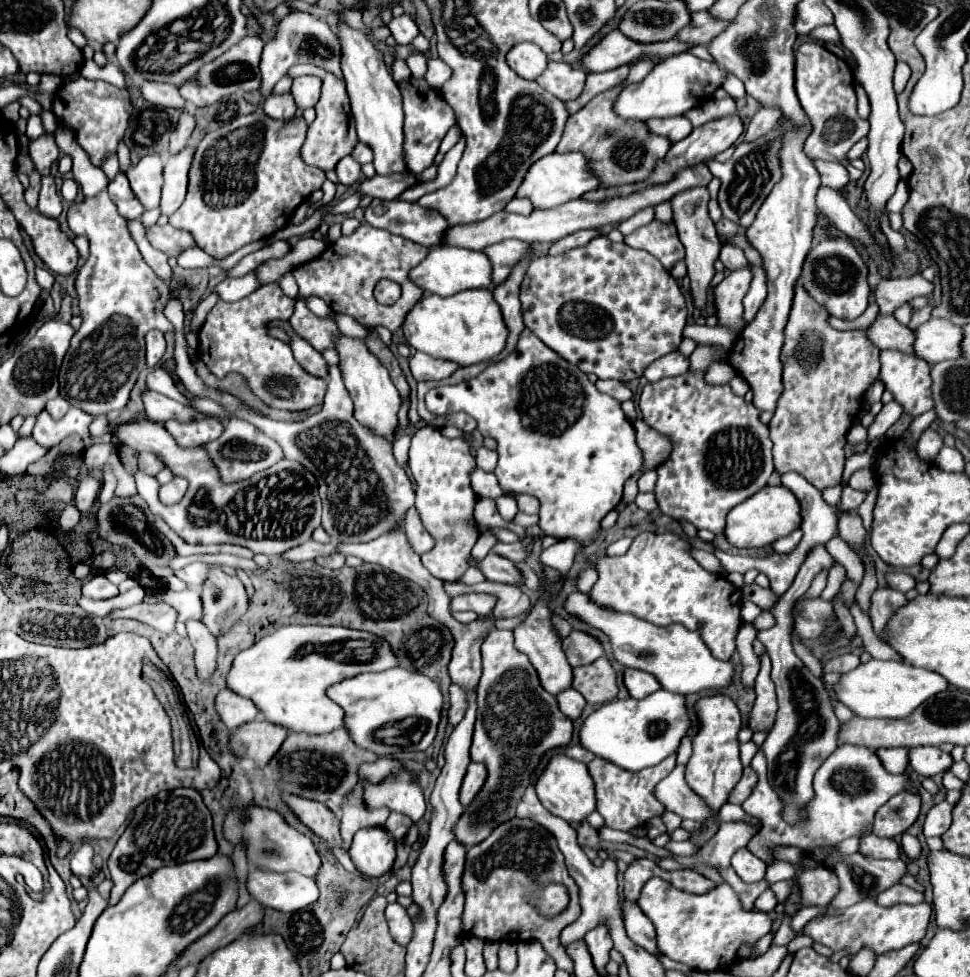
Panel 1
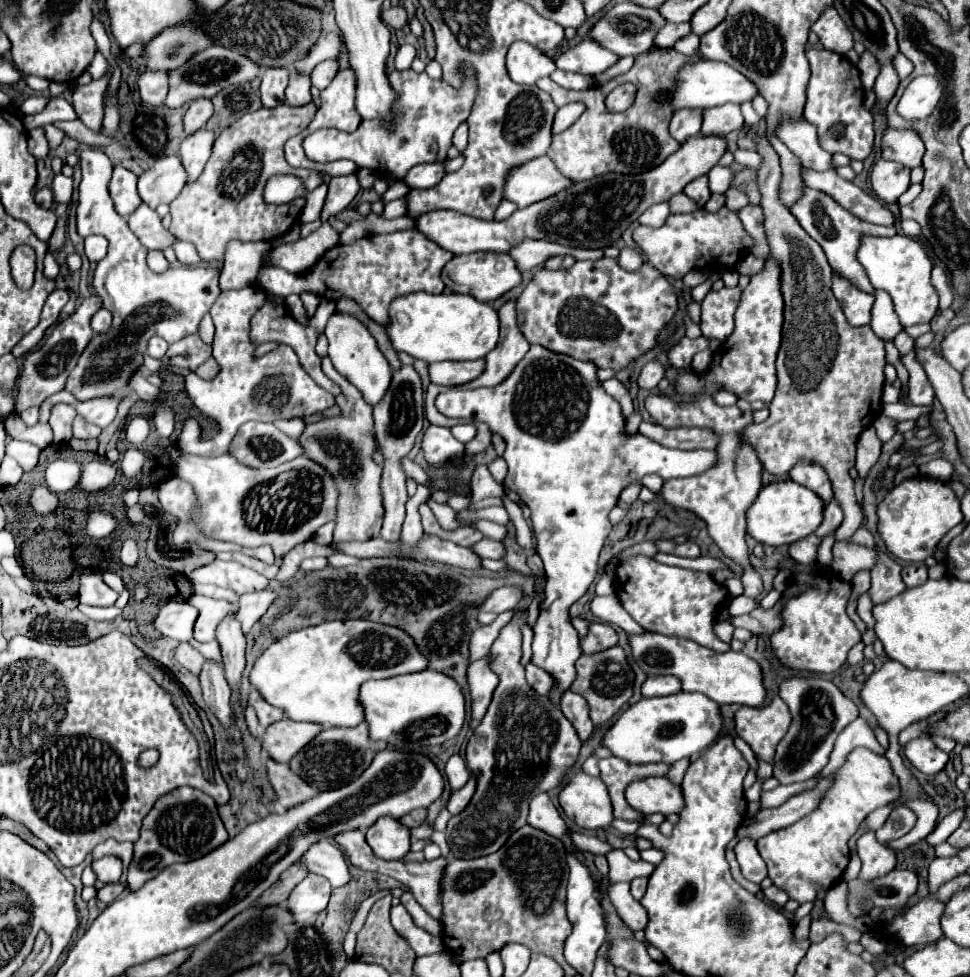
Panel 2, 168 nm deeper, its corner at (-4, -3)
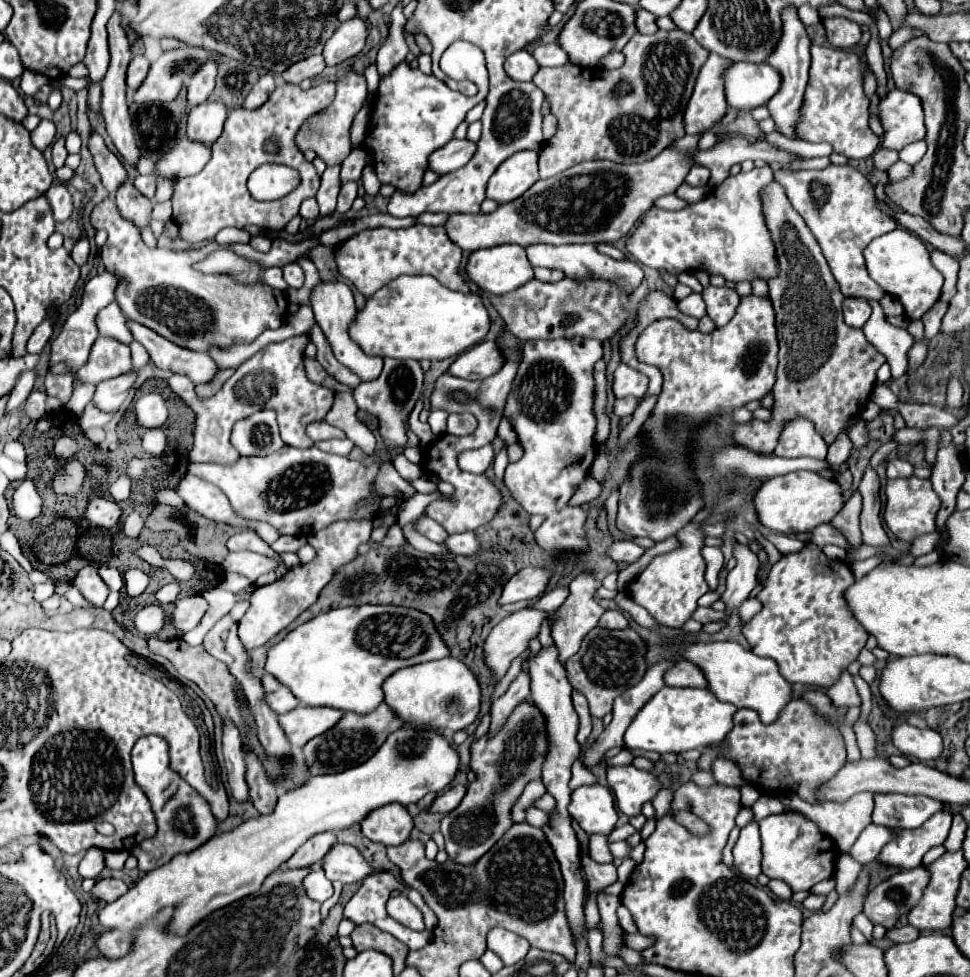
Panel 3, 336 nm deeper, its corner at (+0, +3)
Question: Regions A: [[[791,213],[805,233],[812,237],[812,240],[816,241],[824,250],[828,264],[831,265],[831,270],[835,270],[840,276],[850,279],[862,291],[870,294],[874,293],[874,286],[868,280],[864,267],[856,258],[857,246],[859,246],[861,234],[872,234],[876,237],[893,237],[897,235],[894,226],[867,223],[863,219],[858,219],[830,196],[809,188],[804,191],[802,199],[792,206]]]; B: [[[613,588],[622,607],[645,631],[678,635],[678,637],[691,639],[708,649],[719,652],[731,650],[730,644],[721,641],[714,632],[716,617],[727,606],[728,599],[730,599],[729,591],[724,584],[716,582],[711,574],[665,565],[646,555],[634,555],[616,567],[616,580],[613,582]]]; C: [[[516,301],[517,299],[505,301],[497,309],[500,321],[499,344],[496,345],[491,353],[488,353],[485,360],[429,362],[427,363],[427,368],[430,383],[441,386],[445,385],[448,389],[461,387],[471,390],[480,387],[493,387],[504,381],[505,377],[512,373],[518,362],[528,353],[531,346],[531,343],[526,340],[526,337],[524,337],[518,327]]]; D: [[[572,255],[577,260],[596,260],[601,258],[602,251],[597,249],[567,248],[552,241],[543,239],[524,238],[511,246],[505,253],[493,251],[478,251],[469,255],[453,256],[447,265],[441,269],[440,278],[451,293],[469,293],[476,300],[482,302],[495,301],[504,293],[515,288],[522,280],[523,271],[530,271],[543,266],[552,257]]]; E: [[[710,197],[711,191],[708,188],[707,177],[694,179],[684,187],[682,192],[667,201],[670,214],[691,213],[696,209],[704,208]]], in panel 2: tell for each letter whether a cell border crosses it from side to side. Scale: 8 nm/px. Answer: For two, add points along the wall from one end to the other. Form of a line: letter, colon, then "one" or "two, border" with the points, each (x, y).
A: one
B: one
C: two, border (485, 360), (483, 371), (472, 380), (459, 386)
D: two, border (506, 253), (515, 262), (520, 272)
E: two, border (680, 192), (683, 192), (699, 207)

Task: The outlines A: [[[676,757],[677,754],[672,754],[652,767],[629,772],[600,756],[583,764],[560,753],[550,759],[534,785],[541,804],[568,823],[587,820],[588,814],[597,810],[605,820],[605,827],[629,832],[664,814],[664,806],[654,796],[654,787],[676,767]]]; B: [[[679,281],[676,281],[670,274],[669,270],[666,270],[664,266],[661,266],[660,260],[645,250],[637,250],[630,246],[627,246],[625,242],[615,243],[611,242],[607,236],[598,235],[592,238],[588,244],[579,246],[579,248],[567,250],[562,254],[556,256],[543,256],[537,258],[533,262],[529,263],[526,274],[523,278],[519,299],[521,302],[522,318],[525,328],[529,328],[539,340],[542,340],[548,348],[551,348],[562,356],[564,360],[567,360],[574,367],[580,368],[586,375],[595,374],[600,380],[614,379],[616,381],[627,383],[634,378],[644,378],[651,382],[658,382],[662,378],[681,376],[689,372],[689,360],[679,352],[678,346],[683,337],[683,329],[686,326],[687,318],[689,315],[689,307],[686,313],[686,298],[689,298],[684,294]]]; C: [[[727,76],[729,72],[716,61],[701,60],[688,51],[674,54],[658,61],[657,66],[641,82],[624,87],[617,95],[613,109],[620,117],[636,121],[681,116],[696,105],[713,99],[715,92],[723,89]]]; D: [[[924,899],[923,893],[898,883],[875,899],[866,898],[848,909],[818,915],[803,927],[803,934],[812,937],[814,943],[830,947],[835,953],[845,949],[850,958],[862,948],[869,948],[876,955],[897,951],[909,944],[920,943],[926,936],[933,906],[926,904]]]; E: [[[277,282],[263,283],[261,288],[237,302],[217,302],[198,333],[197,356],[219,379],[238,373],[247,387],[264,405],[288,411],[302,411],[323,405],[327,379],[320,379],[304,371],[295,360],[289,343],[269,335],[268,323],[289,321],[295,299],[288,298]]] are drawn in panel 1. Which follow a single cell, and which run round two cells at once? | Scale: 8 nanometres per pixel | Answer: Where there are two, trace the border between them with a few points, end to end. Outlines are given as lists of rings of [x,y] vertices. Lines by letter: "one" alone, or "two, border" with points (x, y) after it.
A: two, border (587, 764), (586, 767), (595, 788), (597, 809)
B: two, border (677, 350), (669, 351), (658, 357), (643, 370), (643, 374)
C: one
D: two, border (875, 899), (877, 904), (883, 906), (895, 903), (924, 903)
E: one

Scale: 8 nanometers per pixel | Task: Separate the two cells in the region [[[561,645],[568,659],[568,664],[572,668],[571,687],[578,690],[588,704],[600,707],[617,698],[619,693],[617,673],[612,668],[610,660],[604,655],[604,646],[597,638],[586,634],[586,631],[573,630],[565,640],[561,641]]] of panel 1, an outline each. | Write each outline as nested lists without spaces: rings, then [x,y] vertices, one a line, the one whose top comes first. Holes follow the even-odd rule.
[[[573,630],[565,640],[561,641],[562,650],[566,654],[571,668],[585,666],[605,656],[604,646],[586,631]]]
[[[606,656],[572,668],[572,677],[571,687],[578,690],[592,706],[600,707],[618,696],[617,673]]]

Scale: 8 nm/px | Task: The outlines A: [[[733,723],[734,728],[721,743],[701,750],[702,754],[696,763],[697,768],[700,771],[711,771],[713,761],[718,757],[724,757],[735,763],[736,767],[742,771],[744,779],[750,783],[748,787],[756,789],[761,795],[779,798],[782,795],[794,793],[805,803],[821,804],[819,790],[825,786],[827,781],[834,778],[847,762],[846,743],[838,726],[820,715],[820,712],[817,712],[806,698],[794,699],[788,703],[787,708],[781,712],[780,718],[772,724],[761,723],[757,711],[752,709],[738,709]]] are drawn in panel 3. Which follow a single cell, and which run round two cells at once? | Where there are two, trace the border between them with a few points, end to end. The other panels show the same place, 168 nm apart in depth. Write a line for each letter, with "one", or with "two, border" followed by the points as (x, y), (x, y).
A: one

